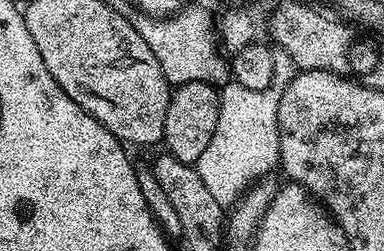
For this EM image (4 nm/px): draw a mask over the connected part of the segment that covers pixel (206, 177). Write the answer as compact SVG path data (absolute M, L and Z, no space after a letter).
M284 62L277 67L276 79L266 90L246 90L246 86L229 82L219 89L218 123L202 158L194 167L202 178L202 183L210 190L210 195L226 210L240 201L245 190L258 180L265 179L268 172L280 162L280 131L276 115L278 102L284 93L284 85L292 81L294 68Z

